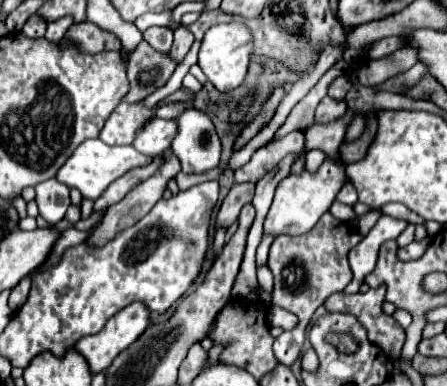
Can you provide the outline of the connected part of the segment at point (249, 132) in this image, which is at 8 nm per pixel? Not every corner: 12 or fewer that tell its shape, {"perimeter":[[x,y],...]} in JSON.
{"perimeter":[[282,87],[274,89],[262,113],[246,121],[234,151],[246,145],[274,115],[284,97]]}

